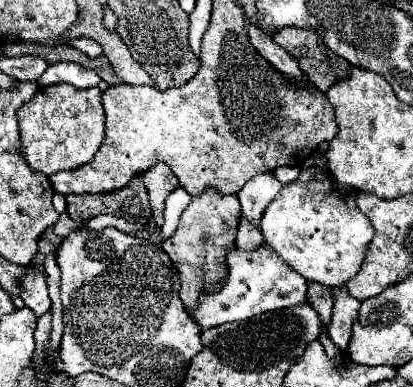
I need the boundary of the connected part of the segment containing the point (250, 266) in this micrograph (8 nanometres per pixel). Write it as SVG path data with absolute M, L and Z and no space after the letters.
M262 244L252 252L234 248L226 256L226 268L228 268L228 278L222 284L222 288L212 294L202 294L198 306L190 312L190 316L202 330L226 322L250 320L252 316L258 316L262 312L290 308L306 302L306 288L308 288L306 278L300 276L294 268L290 268L284 260L280 260L280 256L276 256L276 252L268 248L268 244Z

